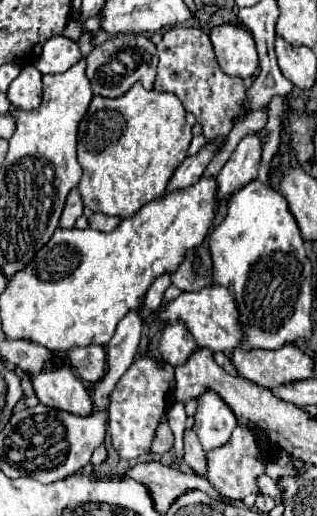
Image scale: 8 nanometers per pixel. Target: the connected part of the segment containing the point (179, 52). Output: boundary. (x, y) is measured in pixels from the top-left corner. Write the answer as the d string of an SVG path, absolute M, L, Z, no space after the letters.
M180 26L172 28L170 32L164 34L162 42L156 48L158 48L160 62L158 62L154 90L178 96L186 112L192 112L198 124L202 124L206 140L214 140L214 136L222 136L222 140L218 142L224 144L226 134L234 126L230 124L230 120L238 114L242 96L246 96L246 88L242 80L234 76L226 76L220 70L210 38L196 26L194 28L180 28Z

